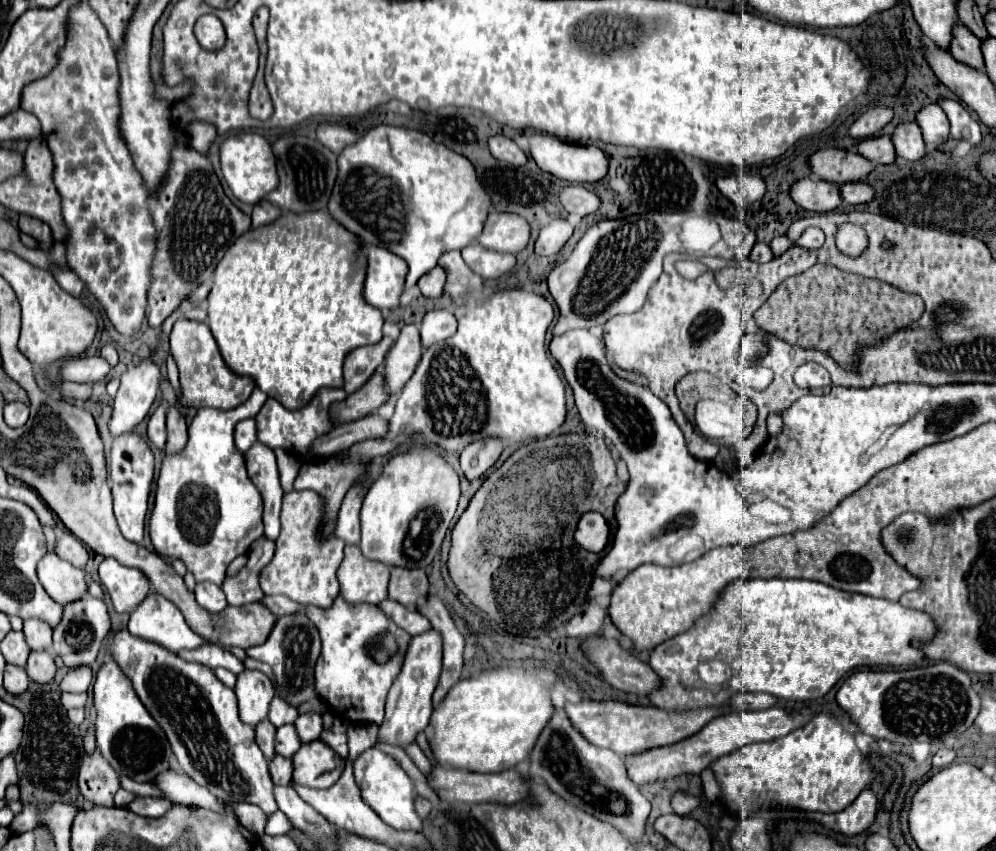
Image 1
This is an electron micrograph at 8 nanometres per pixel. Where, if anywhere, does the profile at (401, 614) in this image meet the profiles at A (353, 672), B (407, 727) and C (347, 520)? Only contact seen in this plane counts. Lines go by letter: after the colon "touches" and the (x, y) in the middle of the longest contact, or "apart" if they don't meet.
A: touches (393, 621)
B: touches (423, 633)
C: apart

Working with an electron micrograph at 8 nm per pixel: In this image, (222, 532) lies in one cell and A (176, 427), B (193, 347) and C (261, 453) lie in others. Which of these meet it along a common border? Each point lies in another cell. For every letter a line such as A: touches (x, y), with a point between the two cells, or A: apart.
A: touches (184, 443)
B: touches (228, 409)
C: touches (257, 489)

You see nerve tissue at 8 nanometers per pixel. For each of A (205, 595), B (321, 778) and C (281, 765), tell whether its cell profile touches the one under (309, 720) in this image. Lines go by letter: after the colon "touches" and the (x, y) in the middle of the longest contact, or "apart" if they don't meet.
A: apart
B: touches (311, 740)
C: apart

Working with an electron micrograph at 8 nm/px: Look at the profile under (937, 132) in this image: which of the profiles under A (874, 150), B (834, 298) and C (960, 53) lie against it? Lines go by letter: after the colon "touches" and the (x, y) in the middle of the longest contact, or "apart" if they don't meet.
A: apart
B: apart
C: apart

